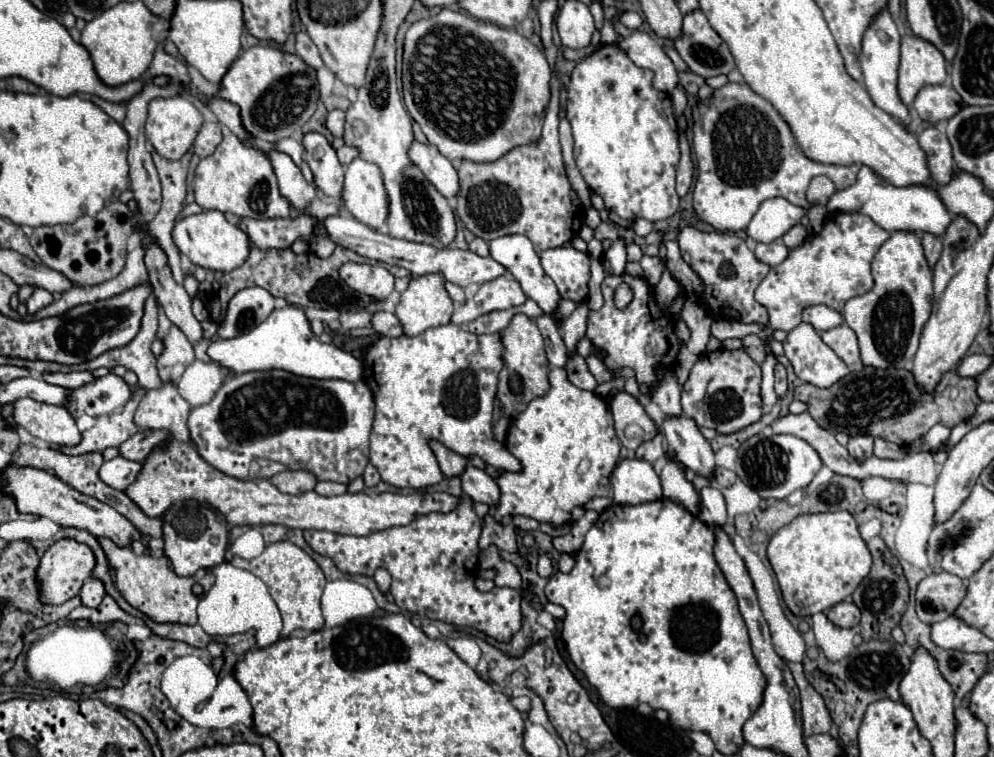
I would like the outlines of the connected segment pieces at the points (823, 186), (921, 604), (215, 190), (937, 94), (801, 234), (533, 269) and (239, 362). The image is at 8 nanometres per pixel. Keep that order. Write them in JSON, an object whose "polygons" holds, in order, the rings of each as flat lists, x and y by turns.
{"polygons":[[[817,176,817,178,813,178,811,184,809,184,809,190,807,190,807,202,813,204,813,206,815,206,815,204,825,206,827,200,829,200,835,192,837,192,837,190,835,190,835,184,833,184,829,178]],[[939,572,925,576,917,586,917,616,925,624,935,624,951,616,963,602,967,586,961,578]],[[225,132,217,150,199,162,193,192,195,202,205,210,219,210,223,214,235,214,241,218,289,218,289,204,279,192,267,152,251,142,239,140,233,132]],[[923,86,913,100,913,108,923,122,937,124,961,110,959,94,949,86]],[[797,224,797,226,793,226,793,228,783,236,783,242,785,242,785,246,787,246,789,250,793,250,793,248,799,248,799,246,805,242,805,236,807,236,805,226]],[[509,234,509,236,501,236,491,240,491,258,497,260,499,264,503,264,507,268,507,272,519,282,519,286,523,288,525,296,535,300,539,304,539,308,551,316,551,312,555,312,555,304,559,304,561,296,559,290,555,288,555,282,543,272,541,264,539,264,539,256,531,244,531,240,527,236,521,234]],[[285,306,281,310,273,310,273,314,251,332,243,336,235,336,231,340,213,340,207,348,207,356,229,370,229,376,239,376,245,372,257,370,287,370,295,376,315,378,315,380,361,380,361,362,351,354,343,352,335,344,323,344,315,340,305,314,295,306]]]}

